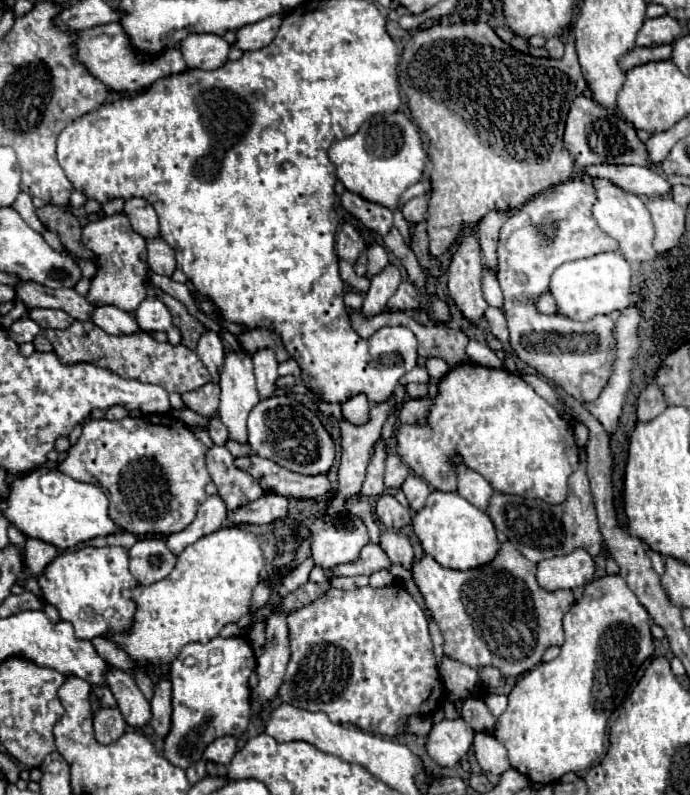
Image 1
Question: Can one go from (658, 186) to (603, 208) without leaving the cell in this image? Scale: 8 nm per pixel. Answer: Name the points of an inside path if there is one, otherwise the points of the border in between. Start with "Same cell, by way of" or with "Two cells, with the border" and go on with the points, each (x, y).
Two cells, with the border (592, 179), (598, 177), (608, 178), (613, 184), (620, 186), (623, 190), (638, 194), (646, 200)

